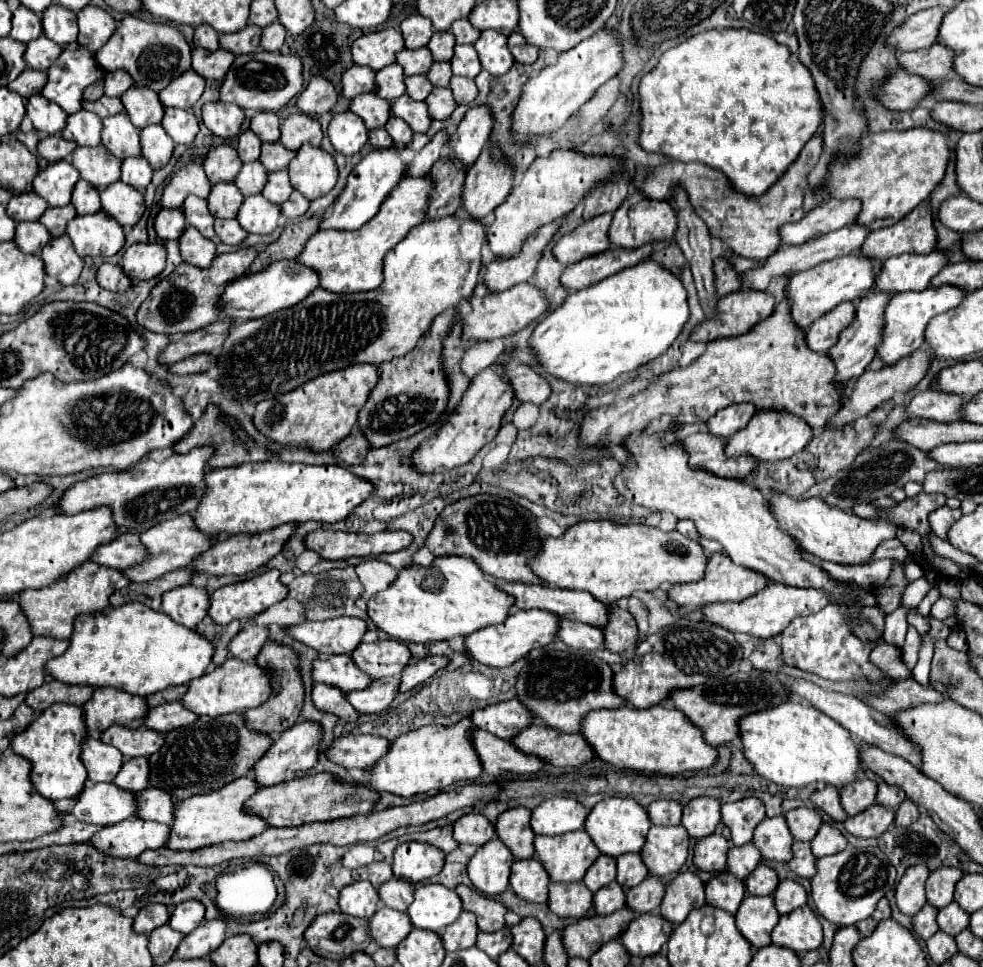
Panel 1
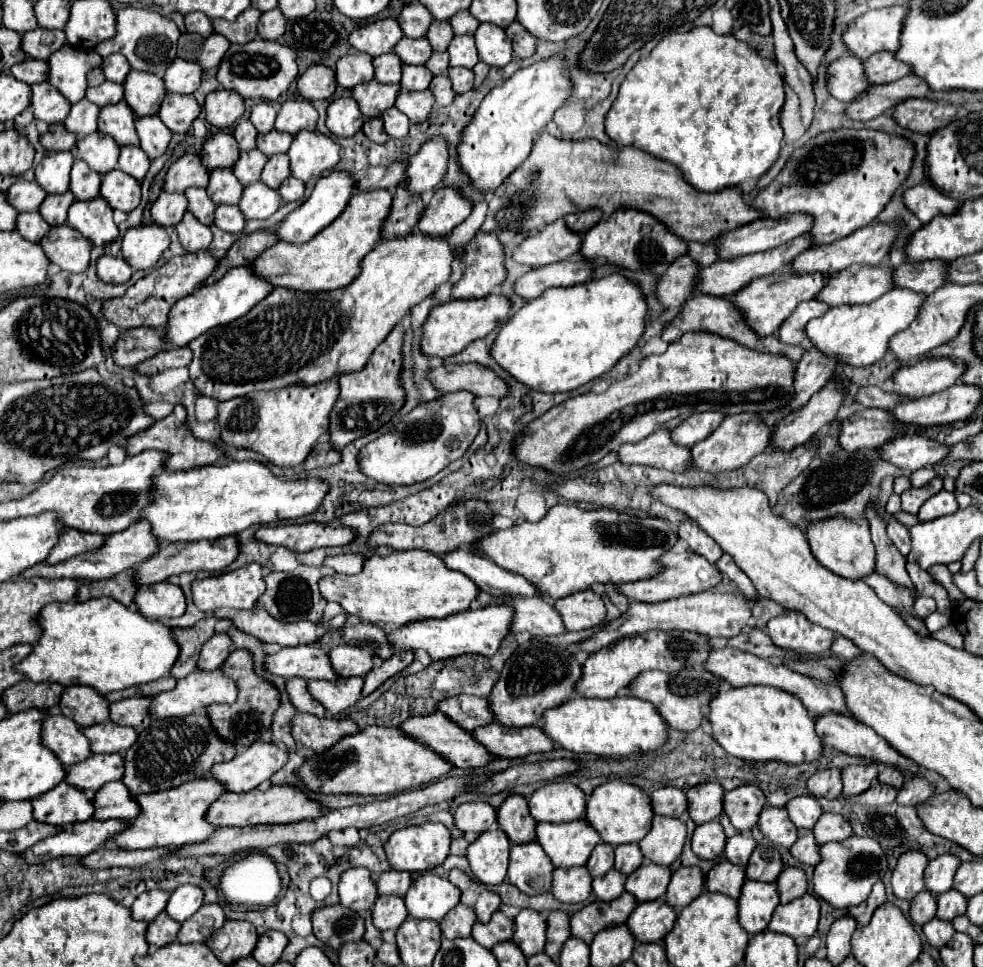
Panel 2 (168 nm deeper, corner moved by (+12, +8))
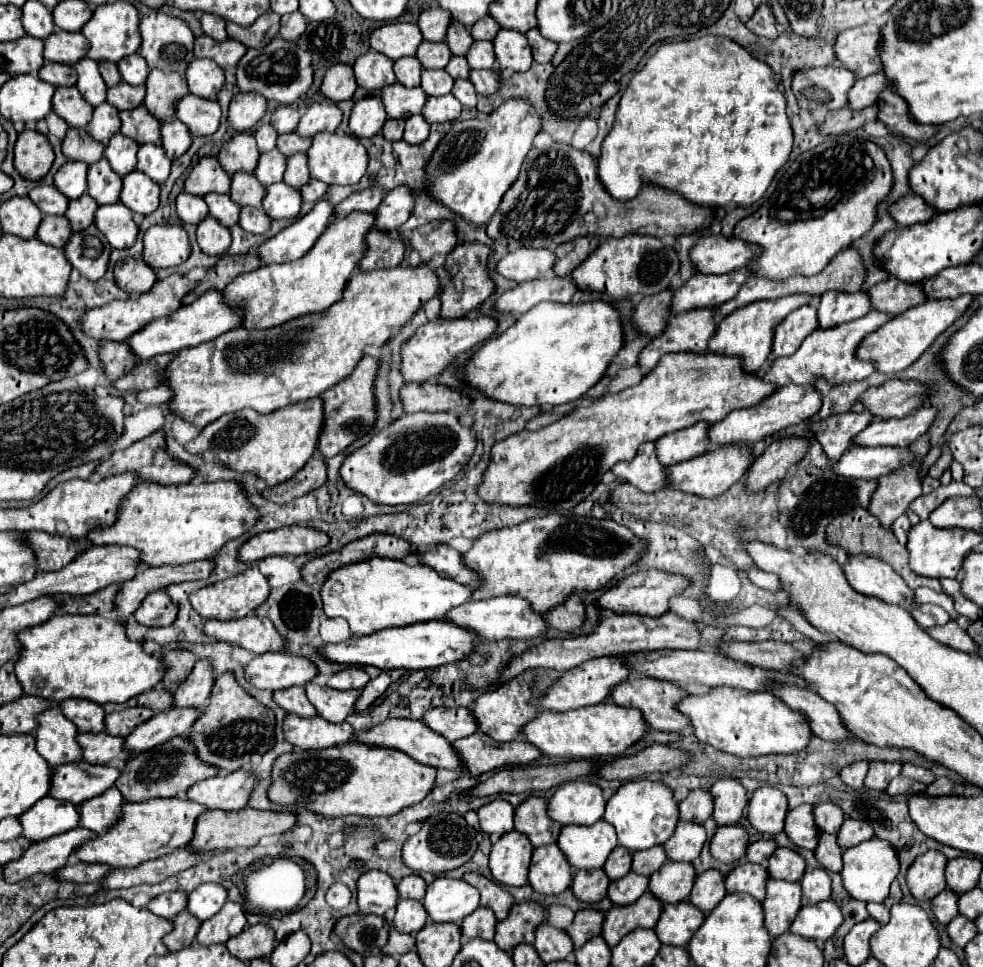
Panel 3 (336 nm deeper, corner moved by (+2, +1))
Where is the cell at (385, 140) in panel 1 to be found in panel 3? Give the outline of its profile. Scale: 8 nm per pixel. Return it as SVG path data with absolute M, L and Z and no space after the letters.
M388 118L384 128L382 128L382 134L388 138L388 140L400 140L402 134L404 134L404 120L392 120Z

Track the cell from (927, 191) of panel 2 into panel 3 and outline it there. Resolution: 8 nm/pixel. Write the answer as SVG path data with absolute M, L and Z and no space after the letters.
M906 194L888 208L888 214L900 226L914 226L928 222L936 214L936 210L930 210L930 206L926 206L926 202L922 202L922 198L918 198L916 194Z

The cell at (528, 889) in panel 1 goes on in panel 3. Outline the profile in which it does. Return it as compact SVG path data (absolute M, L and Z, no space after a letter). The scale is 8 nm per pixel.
M556 844L540 846L532 854L530 884L540 894L560 894L572 884L572 868Z

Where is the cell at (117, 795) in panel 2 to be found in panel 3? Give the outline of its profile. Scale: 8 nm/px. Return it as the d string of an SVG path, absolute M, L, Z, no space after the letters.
M114 788L106 790L96 798L82 802L78 806L78 814L80 814L78 826L100 834L102 830L106 830L106 826L110 826L110 822L114 822L114 818L118 818L118 810L122 808L122 802L124 802L122 796Z

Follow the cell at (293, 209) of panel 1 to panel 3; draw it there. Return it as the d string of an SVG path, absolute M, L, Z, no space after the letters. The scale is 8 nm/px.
M312 178L306 186L300 188L300 192L302 192L302 200L304 202L312 202L314 204L314 202L318 202L318 200L324 198L324 194L328 192L328 184Z

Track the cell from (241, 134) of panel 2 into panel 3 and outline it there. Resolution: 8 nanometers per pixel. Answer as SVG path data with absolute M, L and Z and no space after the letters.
M262 124L262 126L254 132L254 138L256 138L256 142L258 142L260 152L270 152L270 150L276 148L278 132L276 132L270 124Z

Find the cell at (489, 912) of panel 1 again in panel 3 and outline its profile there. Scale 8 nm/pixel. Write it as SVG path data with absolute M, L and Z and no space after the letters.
M474 872L464 874L464 880L480 890L480 896L482 896L480 898L480 906L492 908L498 920L504 920L508 916L508 910L512 908L514 898L498 882L490 880L490 878L482 876L482 874L474 874Z

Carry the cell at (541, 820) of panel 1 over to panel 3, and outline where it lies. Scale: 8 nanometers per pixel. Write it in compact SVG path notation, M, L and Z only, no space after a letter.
M570 780L562 784L550 798L548 814L560 824L590 826L604 816L604 792L598 784L586 780Z

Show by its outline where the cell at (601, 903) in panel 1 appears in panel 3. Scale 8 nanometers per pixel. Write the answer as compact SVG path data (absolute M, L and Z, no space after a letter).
M628 872L624 878L610 882L608 898L616 906L628 906L634 904L646 890L648 890L648 878L636 872Z

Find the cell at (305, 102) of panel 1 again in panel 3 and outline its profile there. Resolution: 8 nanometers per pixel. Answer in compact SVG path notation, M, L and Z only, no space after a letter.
M338 64L338 66L330 66L330 70L326 72L320 92L332 102L342 102L342 100L350 100L356 88L358 84L352 66Z

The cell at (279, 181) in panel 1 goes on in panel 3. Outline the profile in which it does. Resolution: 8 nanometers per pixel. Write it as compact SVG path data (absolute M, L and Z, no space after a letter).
M306 154L290 156L288 158L288 166L286 166L286 174L284 174L284 182L288 186L294 186L296 190L300 190L308 180L310 180L308 156Z

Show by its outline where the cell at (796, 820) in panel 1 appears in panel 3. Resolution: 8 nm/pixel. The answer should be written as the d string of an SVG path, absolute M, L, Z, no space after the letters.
M826 802L826 804L818 804L814 806L814 816L816 816L816 826L822 832L830 832L836 834L844 822L844 812L840 806Z

